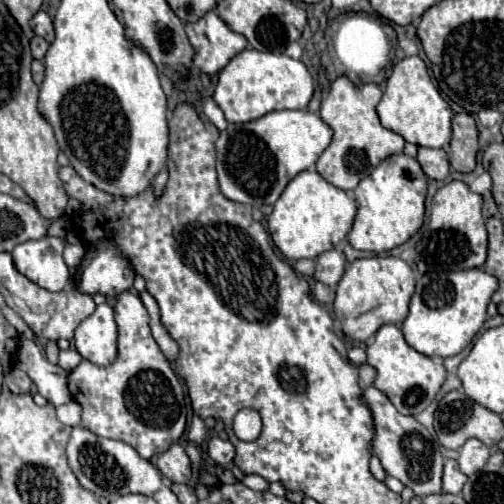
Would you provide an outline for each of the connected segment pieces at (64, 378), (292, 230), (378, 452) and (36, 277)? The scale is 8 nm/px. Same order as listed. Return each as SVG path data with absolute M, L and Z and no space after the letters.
M34 341L20 343L18 367L28 373L28 377L36 383L38 393L50 403L60 405L72 401L72 395L68 391L68 371L48 363Z
M306 169L296 175L280 199L274 203L272 215L268 217L268 231L280 253L290 259L316 259L324 251L336 249L352 229L356 215L356 203L346 191L324 181L314 169Z
M366 387L362 391L362 399L368 405L372 419L374 419L374 437L372 437L372 455L376 455L384 467L384 471L402 485L410 487L416 495L428 495L442 491L442 467L444 459L438 451L438 443L432 439L428 429L418 423L410 415L402 415L396 411L396 407L388 401L386 395L382 395L376 387Z
M48 237L20 243L12 251L14 265L36 285L48 291L62 291L70 281L68 267L62 259L64 247L66 237Z

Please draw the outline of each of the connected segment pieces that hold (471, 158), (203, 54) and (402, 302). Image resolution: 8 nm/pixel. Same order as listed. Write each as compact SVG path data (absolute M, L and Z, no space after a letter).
M458 113L452 117L452 143L448 159L454 171L470 173L476 165L478 153L478 131L476 123L468 113Z
M208 11L204 17L184 27L194 47L192 65L210 77L220 73L234 55L248 47L246 37L234 33L214 11Z
M398 257L356 259L346 267L336 287L334 315L342 323L344 335L354 341L368 341L382 325L402 323L408 315L408 303L414 293L414 271Z

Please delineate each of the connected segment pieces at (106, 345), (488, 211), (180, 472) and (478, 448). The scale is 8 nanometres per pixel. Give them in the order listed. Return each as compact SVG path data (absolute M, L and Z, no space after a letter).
M102 303L76 327L74 345L84 359L96 365L110 365L116 359L116 337L118 327L114 321L114 311L110 305Z
M484 191L484 193L482 193L482 197L484 197L482 215L484 215L486 219L496 217L496 215L498 215L498 207L496 207L496 203L494 203L494 199L492 199L492 195L490 195L490 191Z
M174 443L168 451L158 455L156 467L166 475L172 483L188 483L190 479L190 457L180 443Z
M468 439L462 447L460 447L460 457L458 457L458 465L460 465L460 471L464 475L474 475L476 471L480 471L488 459L490 459L490 449L480 443L478 439Z

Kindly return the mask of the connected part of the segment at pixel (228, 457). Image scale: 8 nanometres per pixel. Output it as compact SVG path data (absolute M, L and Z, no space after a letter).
M218 437L208 439L208 455L218 463L218 465L228 465L232 463L236 455L236 447L230 441L222 441Z

